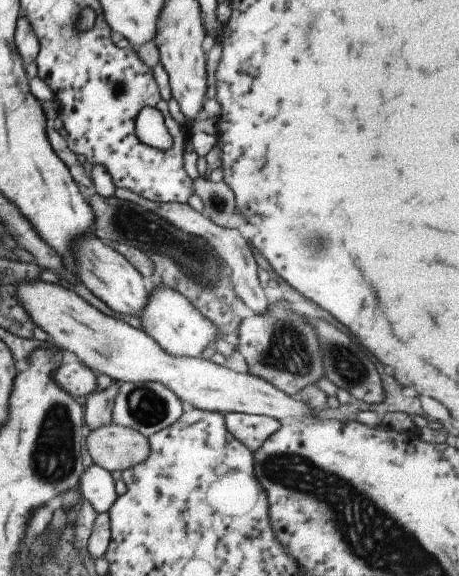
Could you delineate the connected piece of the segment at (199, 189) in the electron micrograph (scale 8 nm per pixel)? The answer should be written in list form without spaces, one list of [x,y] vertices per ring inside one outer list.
[[[201,178],[194,181],[194,193],[204,203],[202,213],[217,226],[239,227],[241,214],[238,211],[233,191],[222,181],[213,183]]]

